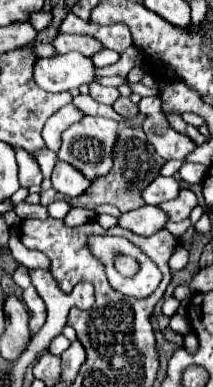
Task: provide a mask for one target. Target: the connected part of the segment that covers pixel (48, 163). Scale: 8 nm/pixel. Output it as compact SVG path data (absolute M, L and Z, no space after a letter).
M43 148L35 153L35 160L39 164L43 177L49 179L57 161L57 155L48 148Z

